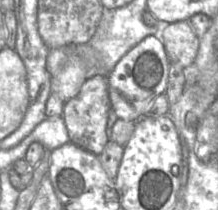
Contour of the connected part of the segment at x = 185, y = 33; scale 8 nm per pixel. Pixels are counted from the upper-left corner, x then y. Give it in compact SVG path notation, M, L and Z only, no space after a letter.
M188 20L168 23L160 32L170 63L185 68L192 64L199 48L199 37Z

